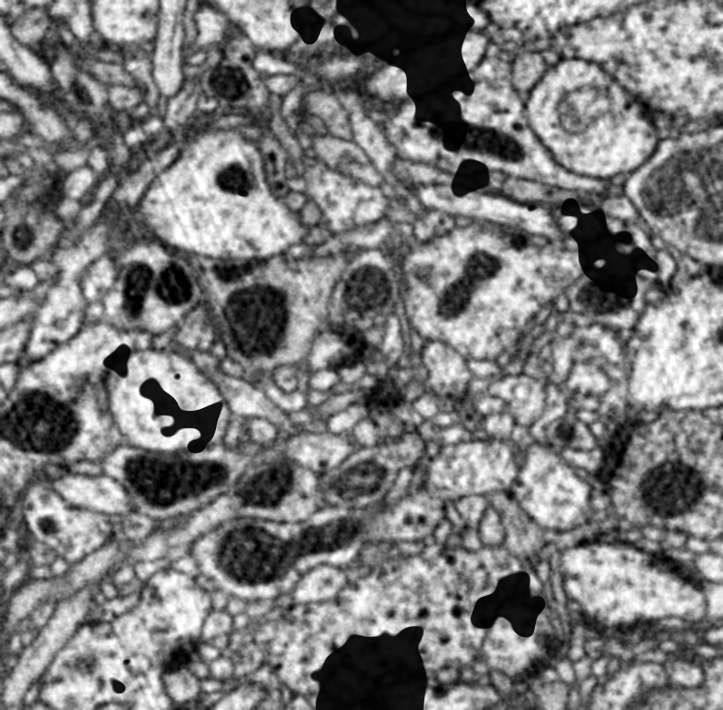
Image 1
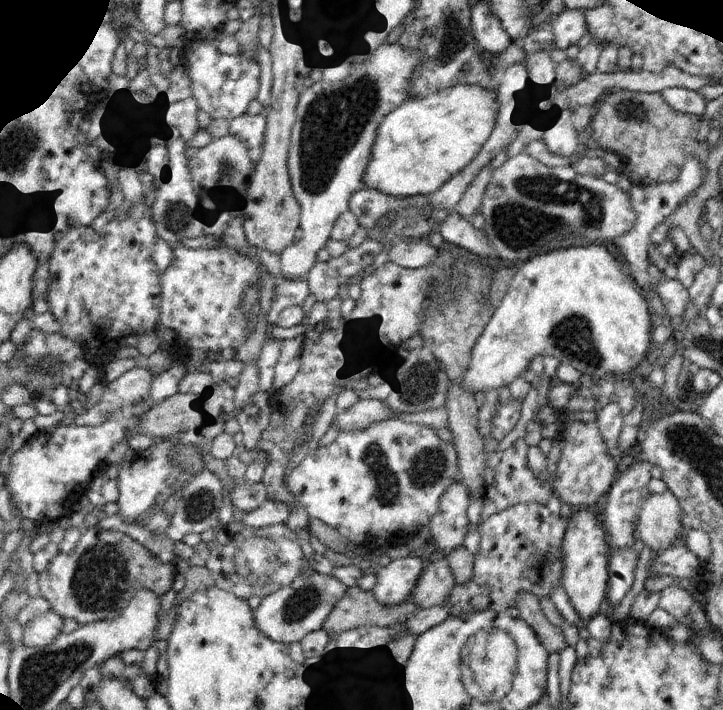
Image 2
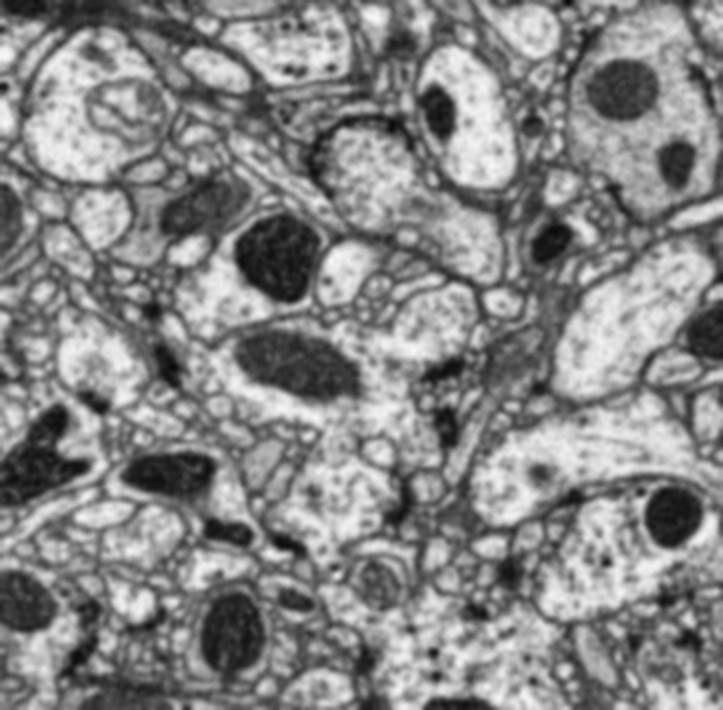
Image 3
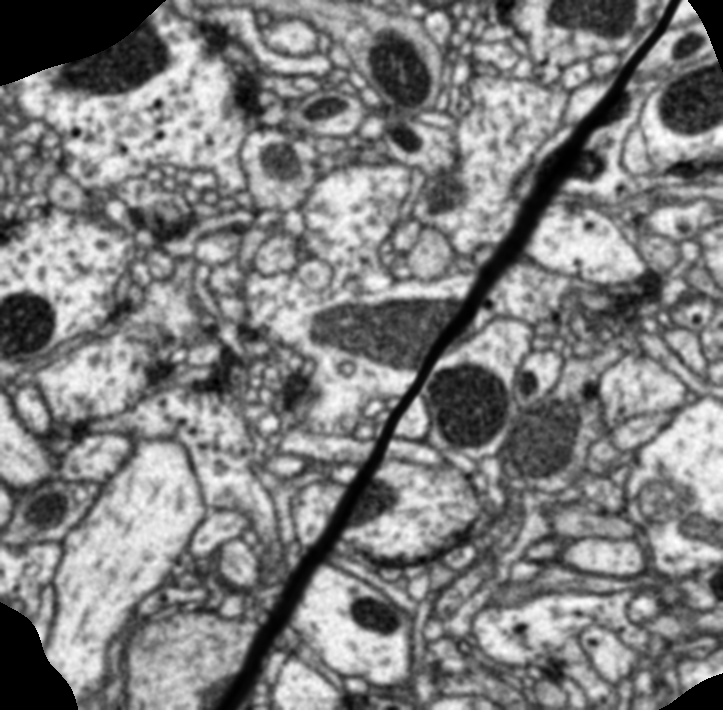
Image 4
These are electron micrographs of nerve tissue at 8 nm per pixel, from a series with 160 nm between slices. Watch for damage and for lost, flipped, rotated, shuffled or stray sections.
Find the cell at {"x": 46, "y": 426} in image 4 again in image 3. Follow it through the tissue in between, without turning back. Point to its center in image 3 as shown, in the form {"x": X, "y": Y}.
{"x": 708, "y": 418}

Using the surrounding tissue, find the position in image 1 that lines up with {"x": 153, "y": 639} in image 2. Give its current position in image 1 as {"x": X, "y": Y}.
{"x": 708, "y": 417}

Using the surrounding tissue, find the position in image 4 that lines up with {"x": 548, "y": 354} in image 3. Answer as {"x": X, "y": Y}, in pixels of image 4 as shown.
{"x": 202, "y": 435}

